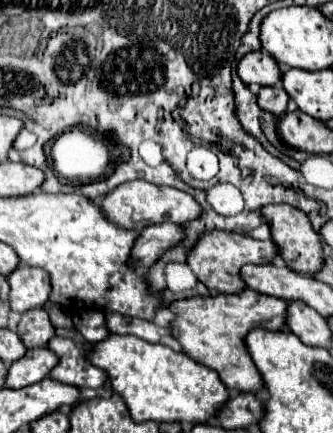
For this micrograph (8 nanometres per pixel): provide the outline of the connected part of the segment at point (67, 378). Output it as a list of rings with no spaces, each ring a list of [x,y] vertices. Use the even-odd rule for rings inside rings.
[[[54,336],[48,348],[58,356],[58,364],[50,370],[48,378],[76,388],[100,388],[106,382],[106,372],[86,360],[86,344],[74,344],[72,338]]]

